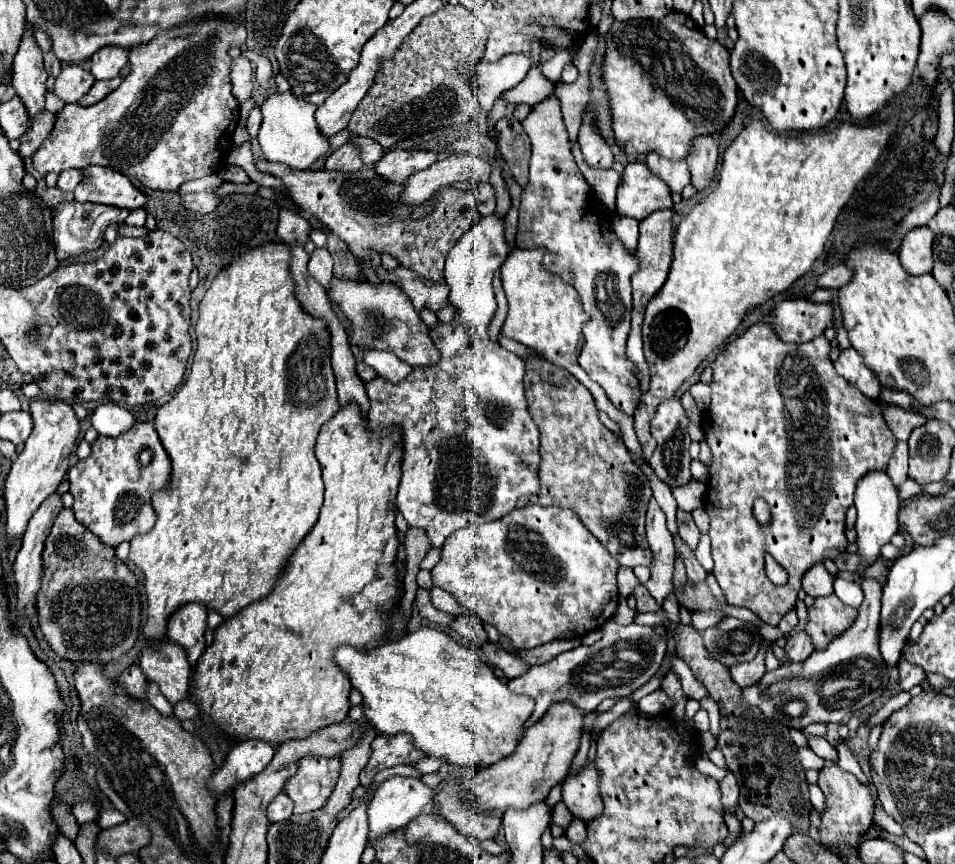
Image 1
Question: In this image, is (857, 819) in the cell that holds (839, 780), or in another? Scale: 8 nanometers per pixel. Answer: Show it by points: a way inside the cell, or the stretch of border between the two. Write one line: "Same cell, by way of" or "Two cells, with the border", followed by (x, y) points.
Same cell, by way of (848, 800)

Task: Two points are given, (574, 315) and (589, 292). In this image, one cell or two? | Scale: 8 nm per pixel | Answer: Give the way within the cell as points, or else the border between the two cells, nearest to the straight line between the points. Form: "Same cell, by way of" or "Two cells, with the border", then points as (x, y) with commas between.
Two cells, with the border (565, 279), (569, 280), (570, 284), (576, 289), (581, 307), (586, 311), (586, 314), (589, 314), (589, 322), (583, 329), (585, 341)

